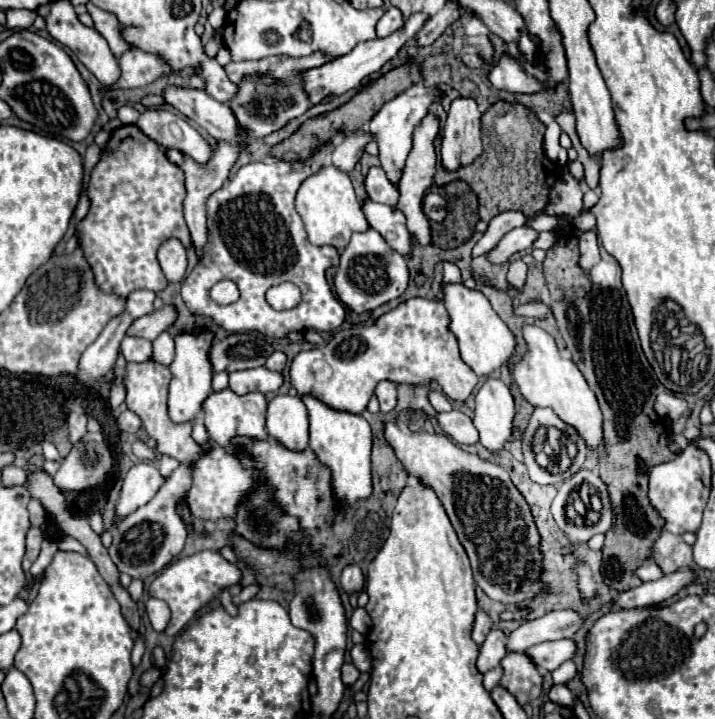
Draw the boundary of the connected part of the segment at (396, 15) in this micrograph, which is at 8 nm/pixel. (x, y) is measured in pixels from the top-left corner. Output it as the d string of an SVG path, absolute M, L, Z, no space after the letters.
M390 8L384 12L384 16L378 20L378 26L376 26L376 34L378 38L384 38L384 36L390 36L394 34L396 30L400 30L404 26L404 18L402 18L402 12L398 8Z

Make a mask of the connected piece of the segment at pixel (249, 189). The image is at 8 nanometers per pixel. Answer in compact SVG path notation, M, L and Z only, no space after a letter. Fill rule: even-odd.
M334 142L320 144L310 158L296 162L250 162L208 198L210 240L204 248L202 262L182 284L182 298L192 312L214 318L214 322L228 332L256 330L274 338L306 330L328 332L344 322L346 310L340 300L336 300L326 280L326 270L338 264L336 250L332 246L314 246L308 242L302 218L294 206L294 196L302 182L322 170L324 158L332 154L334 148ZM222 278L236 282L240 290L238 302L220 306L210 298L210 288ZM282 282L292 282L302 290L302 300L296 308L274 310L266 302L266 290Z

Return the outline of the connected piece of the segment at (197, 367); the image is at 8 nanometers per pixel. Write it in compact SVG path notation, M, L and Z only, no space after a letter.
M198 328L194 332L182 332L176 336L176 356L170 364L172 382L170 382L170 396L168 396L168 414L174 422L188 422L200 414L200 404L206 400L208 392L212 392L212 362L210 362L210 348L212 348L214 332L208 328Z

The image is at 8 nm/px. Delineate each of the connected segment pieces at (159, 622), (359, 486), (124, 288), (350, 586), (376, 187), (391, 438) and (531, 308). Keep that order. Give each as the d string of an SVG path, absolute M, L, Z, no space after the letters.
M148 598L146 600L146 614L148 614L148 620L152 624L152 628L156 632L164 632L168 622L170 622L170 608L166 602L158 600L158 598Z
M312 394L300 396L310 414L310 448L332 468L332 486L336 488L336 498L348 506L360 498L372 494L370 480L370 448L372 448L372 428L362 414L342 412L330 408Z
M124 124L112 132L106 148L100 154L98 164L92 168L86 194L90 198L90 210L86 218L76 224L76 238L86 262L94 272L96 288L106 294L116 294L120 298L126 298L130 292L142 288L162 292L168 282L156 258L158 248L170 238L178 238L184 248L192 246L182 208L182 202L186 198L182 168L172 164L160 144L148 138L136 124Z
M356 564L344 568L340 584L342 584L342 590L348 592L348 594L362 592L364 590L364 574L362 574L362 570Z
M370 168L366 174L366 194L370 200L380 202L380 204L388 204L388 206L396 206L400 192L398 188L388 180L386 172L382 168Z
M386 424L386 440L394 448L398 460L408 468L408 474L416 476L418 480L434 488L434 492L442 500L448 518L470 558L476 586L480 586L492 600L500 600L502 604L512 604L512 606L520 606L524 600L532 600L548 590L548 586L540 580L540 574L544 572L542 570L544 554L540 552L540 532L536 528L528 502L518 492L506 470L502 470L492 462L480 460L476 454L464 452L460 446L454 444L452 438L444 434L428 434L428 432L412 434L396 424Z
M526 304L526 306L518 306L516 314L534 316L534 318L546 318L548 316L548 308L544 304Z

